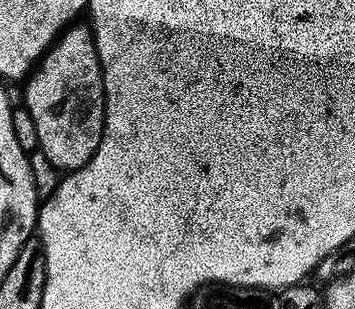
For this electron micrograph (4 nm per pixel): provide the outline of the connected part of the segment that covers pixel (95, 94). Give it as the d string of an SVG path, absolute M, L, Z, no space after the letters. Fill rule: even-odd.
M75 22L62 31L52 47L42 55L25 84L26 112L34 123L34 132L38 135L38 144L42 147L47 162L54 168L62 168L63 173L83 168L92 158L92 154L96 154L96 146L100 146L106 121L106 95L102 81L102 67L100 58L96 54L93 31L82 22Z

